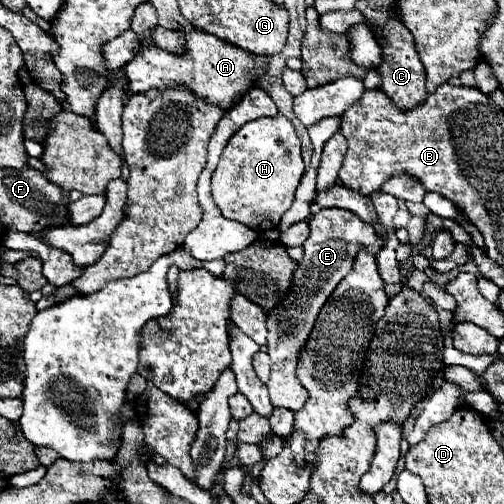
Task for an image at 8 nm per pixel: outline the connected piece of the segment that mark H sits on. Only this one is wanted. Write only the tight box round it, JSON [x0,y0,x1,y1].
[211,113,305,233]

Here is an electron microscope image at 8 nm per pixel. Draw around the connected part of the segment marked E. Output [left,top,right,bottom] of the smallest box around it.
[267,209,385,411]

